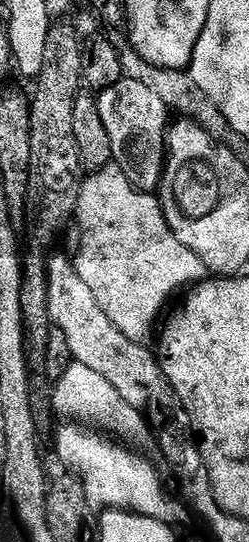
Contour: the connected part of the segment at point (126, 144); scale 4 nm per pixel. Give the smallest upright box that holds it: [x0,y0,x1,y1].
[96,76,171,192]

